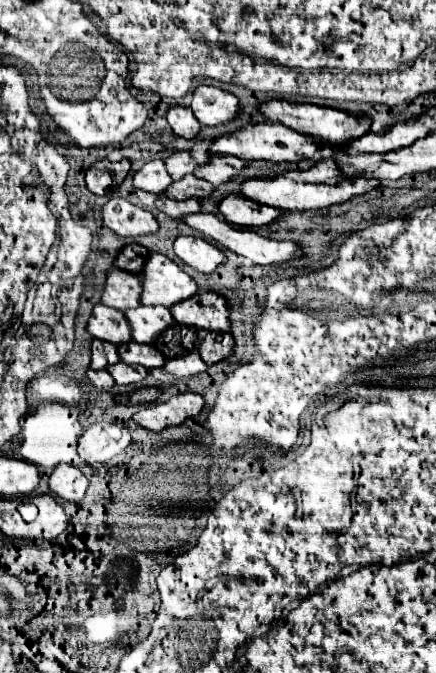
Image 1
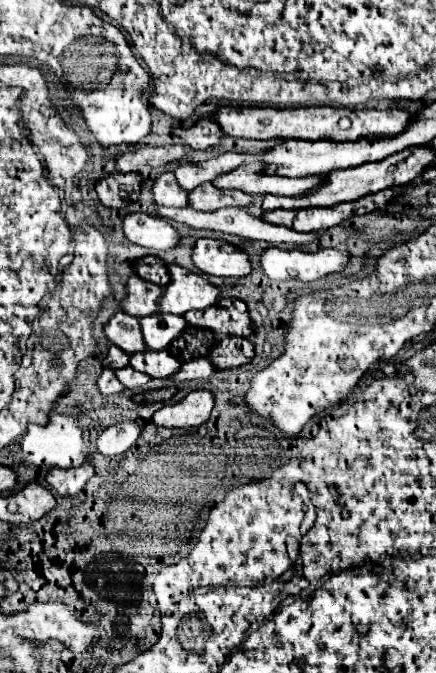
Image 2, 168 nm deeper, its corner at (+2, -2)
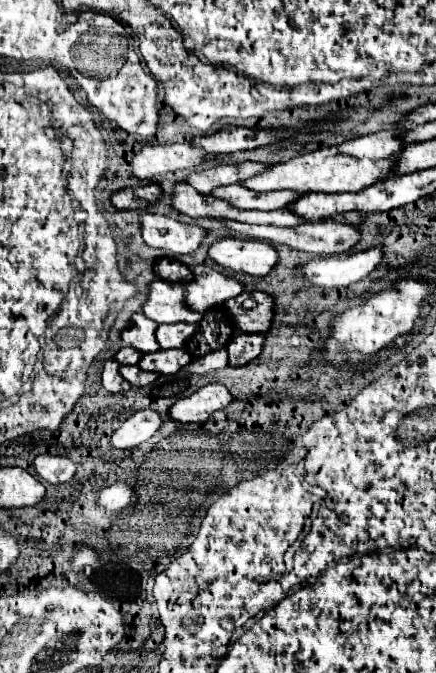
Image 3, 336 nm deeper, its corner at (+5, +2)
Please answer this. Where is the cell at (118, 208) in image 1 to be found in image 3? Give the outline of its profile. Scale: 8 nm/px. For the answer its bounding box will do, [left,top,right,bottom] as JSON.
[140,212,208,254]

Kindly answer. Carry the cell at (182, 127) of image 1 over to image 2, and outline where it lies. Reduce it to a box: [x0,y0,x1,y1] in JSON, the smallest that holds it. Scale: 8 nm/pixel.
[173,118,221,150]

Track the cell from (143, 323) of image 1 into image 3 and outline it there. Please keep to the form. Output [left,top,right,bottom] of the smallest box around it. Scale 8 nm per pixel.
[156,324,196,348]

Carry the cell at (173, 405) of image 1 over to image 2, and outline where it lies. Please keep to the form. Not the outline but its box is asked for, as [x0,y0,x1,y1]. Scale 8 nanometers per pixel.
[151,390,213,428]

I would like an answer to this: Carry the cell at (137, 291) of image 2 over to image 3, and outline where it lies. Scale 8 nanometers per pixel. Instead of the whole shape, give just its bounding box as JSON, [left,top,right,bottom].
[142,280,202,324]

